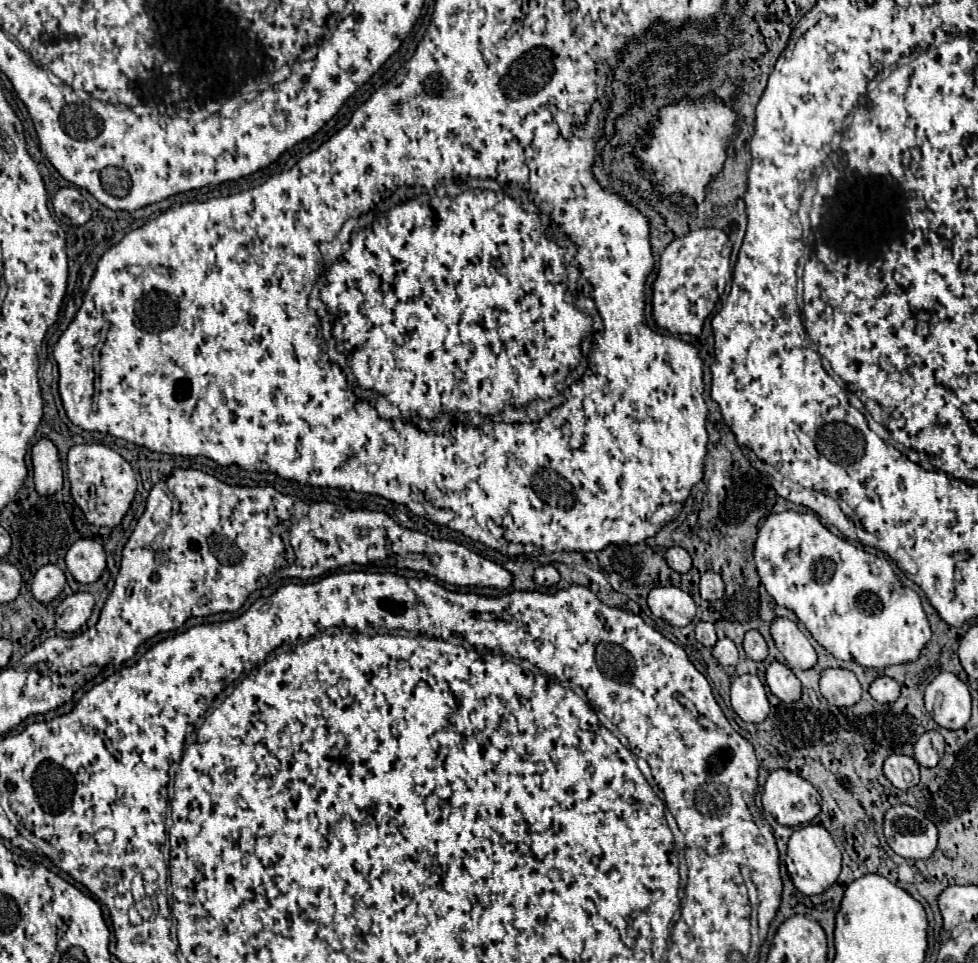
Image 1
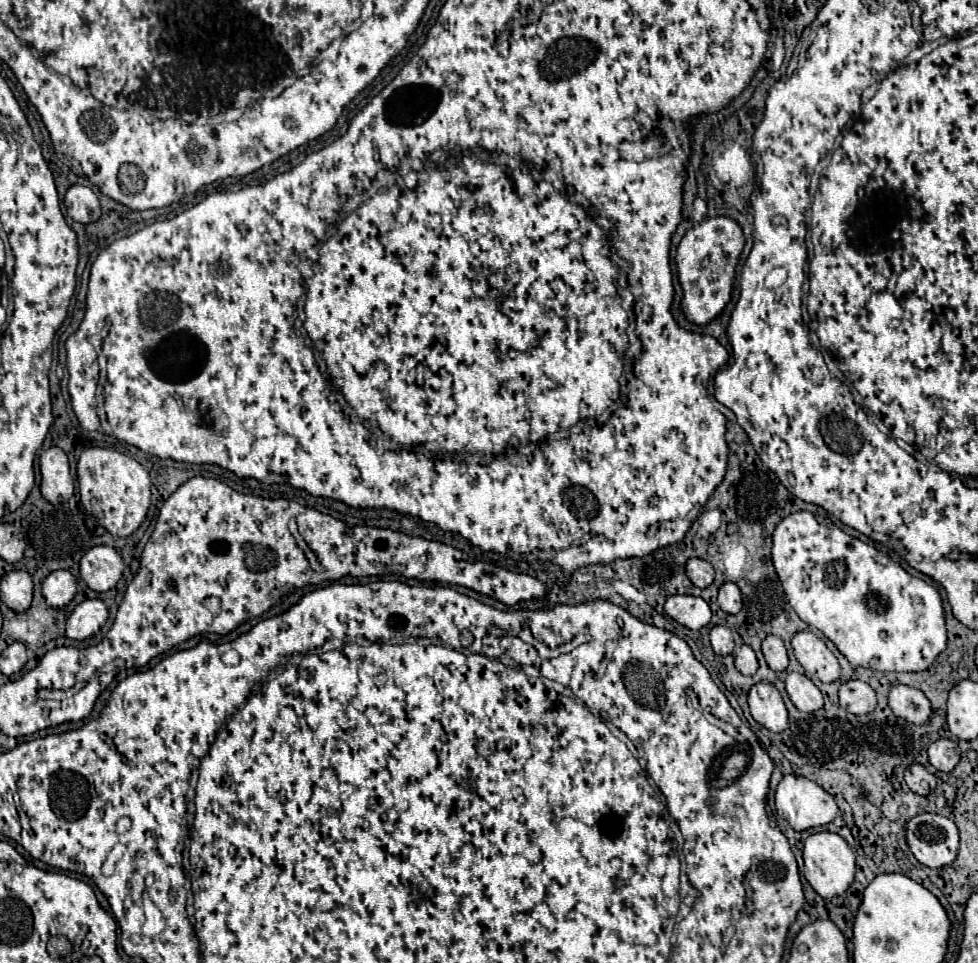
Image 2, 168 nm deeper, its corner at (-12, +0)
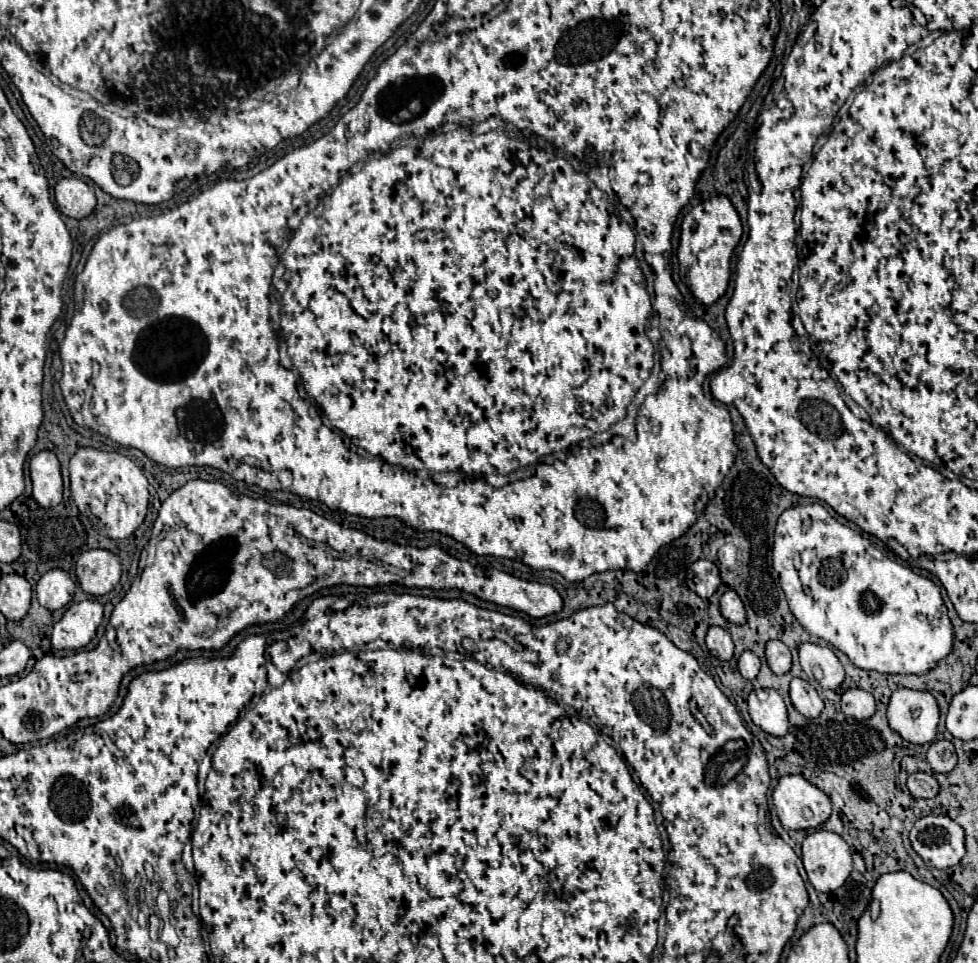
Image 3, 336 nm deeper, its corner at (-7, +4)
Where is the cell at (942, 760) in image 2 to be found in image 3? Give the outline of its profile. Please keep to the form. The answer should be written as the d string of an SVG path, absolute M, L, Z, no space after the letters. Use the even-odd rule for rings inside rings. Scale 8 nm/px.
M949 740L933 742L927 750L927 762L931 764L933 772L951 772L957 764L955 746Z

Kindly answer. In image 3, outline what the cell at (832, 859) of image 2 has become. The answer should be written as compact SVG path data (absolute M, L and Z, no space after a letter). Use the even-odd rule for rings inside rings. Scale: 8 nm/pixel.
M817 830L805 838L801 860L817 892L841 888L853 870L851 848L839 834L827 830Z

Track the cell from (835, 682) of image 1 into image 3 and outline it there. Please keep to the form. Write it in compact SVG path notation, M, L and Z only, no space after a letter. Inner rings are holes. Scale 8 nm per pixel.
M847 688L841 696L841 712L857 720L867 720L875 714L875 698L863 688Z

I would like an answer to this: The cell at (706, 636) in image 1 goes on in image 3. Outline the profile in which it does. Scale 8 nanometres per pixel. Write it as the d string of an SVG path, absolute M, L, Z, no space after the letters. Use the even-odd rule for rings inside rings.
M711 626L707 630L707 648L719 660L731 660L733 658L733 650L735 650L729 632L719 628L719 626Z

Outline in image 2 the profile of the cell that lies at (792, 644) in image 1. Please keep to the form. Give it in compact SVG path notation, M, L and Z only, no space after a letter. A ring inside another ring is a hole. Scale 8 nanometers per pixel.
M810 630L798 632L792 638L792 648L794 648L794 654L796 654L798 662L802 664L804 672L810 678L816 678L824 684L836 682L840 678L840 664L838 664L836 656Z

